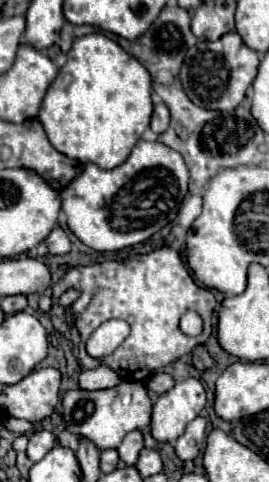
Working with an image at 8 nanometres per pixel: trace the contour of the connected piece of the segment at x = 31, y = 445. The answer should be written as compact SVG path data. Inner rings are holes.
M38 430L36 434L30 436L30 442L28 442L28 458L32 462L38 462L42 460L52 448L56 446L56 436L52 432L46 432L46 430Z

